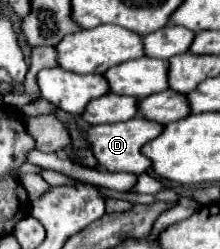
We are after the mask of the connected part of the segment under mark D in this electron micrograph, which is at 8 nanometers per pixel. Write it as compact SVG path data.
M134 117L130 121L124 123L112 123L112 125L94 125L88 131L88 145L92 147L96 159L100 161L100 167L108 169L108 171L128 171L134 175L146 173L152 165L152 161L148 157L142 155L142 147L156 139L162 133L164 125L156 123L156 121L148 121L144 117Z

